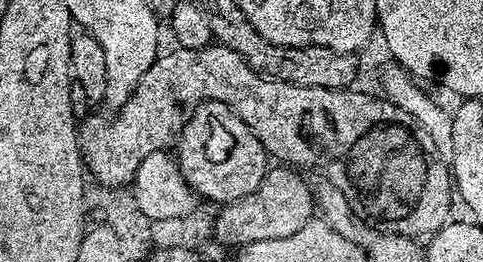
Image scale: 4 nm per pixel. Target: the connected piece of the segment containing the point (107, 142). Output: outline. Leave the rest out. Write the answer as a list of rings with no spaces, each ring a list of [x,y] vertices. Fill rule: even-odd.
[[[210,43],[204,45],[201,49],[179,49],[172,52],[171,55],[158,56],[157,62],[149,68],[147,75],[143,75],[143,79],[139,79],[139,83],[135,87],[135,91],[131,95],[131,99],[127,99],[127,103],[122,109],[116,110],[112,114],[113,121],[104,121],[103,118],[97,115],[90,115],[85,120],[80,122],[77,130],[77,146],[81,149],[83,165],[86,170],[102,185],[102,190],[109,189],[124,189],[132,186],[133,176],[135,171],[139,171],[139,163],[143,163],[143,159],[147,159],[147,155],[159,153],[168,150],[170,146],[180,137],[183,127],[187,123],[191,110],[203,104],[205,101],[218,101],[229,106],[239,119],[243,119],[245,126],[252,131],[259,139],[259,143],[265,148],[266,154],[270,158],[276,159],[278,162],[288,163],[293,167],[301,167],[297,165],[317,165],[321,164],[320,172],[331,183],[335,183],[335,187],[339,187],[339,191],[343,191],[343,195],[347,199],[347,203],[351,203],[353,213],[360,221],[366,221],[373,229],[378,229],[384,233],[399,233],[408,237],[420,238],[421,232],[424,231],[425,225],[433,225],[432,227],[440,227],[450,220],[449,204],[455,201],[455,187],[451,182],[451,169],[448,164],[443,162],[442,154],[438,153],[435,143],[431,139],[431,135],[427,135],[427,131],[420,125],[411,115],[407,115],[407,111],[403,111],[403,107],[395,107],[395,103],[386,101],[384,96],[376,95],[372,97],[369,93],[353,93],[349,89],[324,89],[323,87],[303,87],[302,85],[292,85],[291,83],[283,83],[282,81],[270,81],[268,77],[260,77],[254,69],[249,68],[244,59],[239,55],[235,55],[235,51],[231,51],[226,45],[220,43]]]

